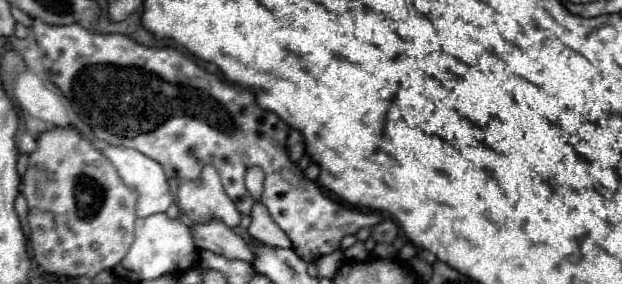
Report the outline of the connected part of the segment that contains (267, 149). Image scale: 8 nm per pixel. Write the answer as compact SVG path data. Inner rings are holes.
M32 18L32 34L34 34L38 46L40 46L42 50L46 50L46 56L54 62L52 68L50 68L50 80L62 90L62 94L70 100L74 112L80 116L80 120L82 120L84 124L88 124L88 126L92 128L92 132L94 132L94 136L96 136L98 140L104 140L104 142L114 144L114 146L122 146L122 148L134 148L134 150L138 150L138 152L142 152L142 154L154 158L156 162L162 164L162 168L164 168L164 172L166 172L168 178L176 178L176 180L180 180L180 182L198 180L200 174L202 174L202 168L204 168L206 164L216 166L216 170L218 170L220 176L222 176L222 186L224 186L226 194L232 198L232 202L236 204L236 208L238 208L242 214L246 214L246 216L250 214L250 210L252 210L252 206L254 206L254 198L252 198L252 196L246 192L246 188L244 188L244 174L246 174L246 170L248 170L250 166L260 166L260 168L264 170L264 174L266 174L264 192L262 192L260 202L268 208L272 220L286 232L286 236L292 240L292 248L294 248L306 262L316 260L316 258L320 258L320 256L324 256L324 254L330 254L330 252L338 250L338 248L340 248L340 240L342 240L344 236L356 234L360 228L370 228L370 226L374 226L374 224L378 224L378 222L382 220L382 216L376 214L376 212L352 210L352 208L346 208L346 206L342 206L340 202L336 202L336 200L332 200L332 198L326 198L326 196L322 194L322 190L316 186L316 182L306 180L304 174L288 160L288 154L286 154L286 148L284 148L286 138L288 138L288 126L286 126L276 114L258 108L256 102L254 102L254 94L252 94L252 92L248 92L248 90L244 90L244 88L240 88L240 86L236 86L236 84L228 84L228 82L220 80L220 78L214 76L214 74L208 74L204 68L200 68L200 66L194 64L190 58L186 58L182 52L178 52L178 50L174 50L174 48L146 48L146 46L136 44L136 42L130 40L128 36L88 32L88 30L84 30L80 24L52 26L52 24L40 22L40 18Z

